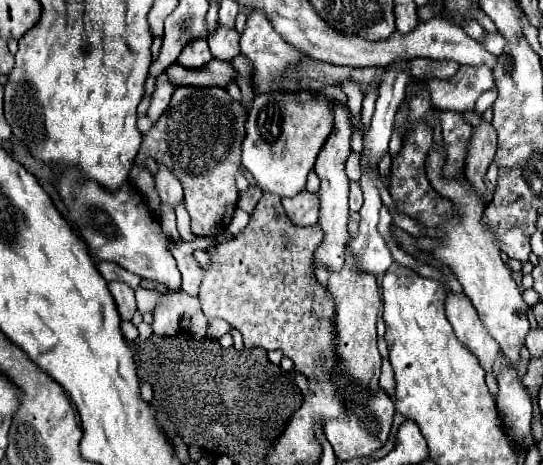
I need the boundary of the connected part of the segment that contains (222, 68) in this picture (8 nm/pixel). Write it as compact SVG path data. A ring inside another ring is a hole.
M210 59L204 69L184 69L178 63L166 69L170 81L180 85L200 85L200 87L226 87L236 81L240 73L232 67L232 63L224 63L220 59Z

